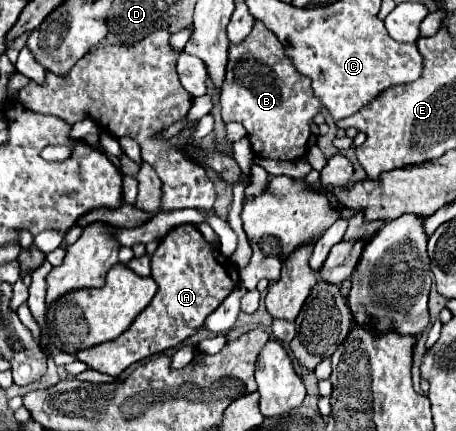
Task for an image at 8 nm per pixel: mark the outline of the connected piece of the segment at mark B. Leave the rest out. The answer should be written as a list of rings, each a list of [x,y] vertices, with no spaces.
[[[258,20],[254,22],[254,28],[244,42],[240,42],[238,46],[230,46],[226,80],[220,90],[220,104],[222,104],[224,122],[240,122],[246,128],[254,154],[258,158],[274,158],[274,160],[298,160],[306,156],[308,140],[312,136],[310,122],[322,110],[320,100],[316,100],[312,92],[312,80],[296,72],[292,58],[286,56],[280,40],[276,40],[276,34]]]

